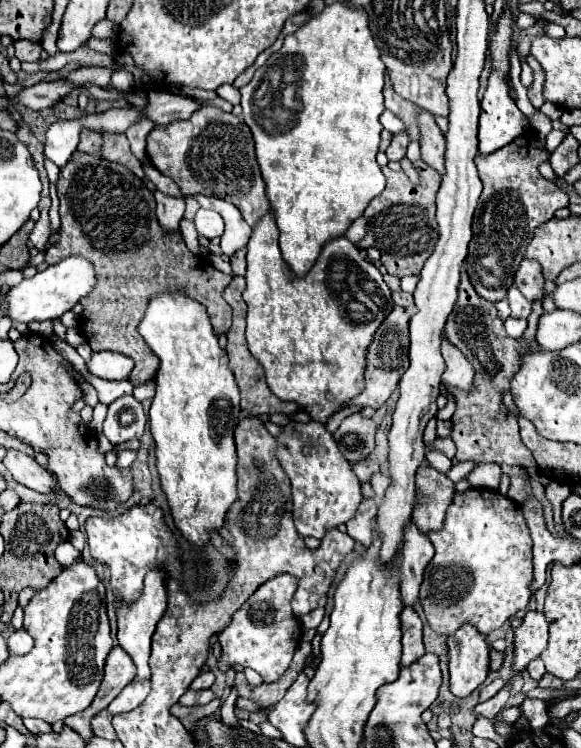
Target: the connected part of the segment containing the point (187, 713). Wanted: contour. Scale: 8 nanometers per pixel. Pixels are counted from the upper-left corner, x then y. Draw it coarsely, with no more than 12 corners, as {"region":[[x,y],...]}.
{"region":[[220,699],[200,707],[174,705],[172,713],[192,731],[200,717],[220,709]]}

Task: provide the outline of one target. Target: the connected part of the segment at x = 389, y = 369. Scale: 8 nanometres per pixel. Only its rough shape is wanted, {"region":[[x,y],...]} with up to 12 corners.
{"region":[[402,307],[366,349],[364,391],[342,407],[378,407],[408,367]]}

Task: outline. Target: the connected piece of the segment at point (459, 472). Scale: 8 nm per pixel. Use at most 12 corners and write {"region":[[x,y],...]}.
{"region":[[456,463],[446,477],[458,483],[466,479],[474,463]]}

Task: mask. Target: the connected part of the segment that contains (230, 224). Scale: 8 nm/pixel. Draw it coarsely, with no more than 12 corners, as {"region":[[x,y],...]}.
{"region":[[198,195],[200,207],[214,209],[226,223],[220,247],[230,257],[246,247],[252,227],[232,203]]}

